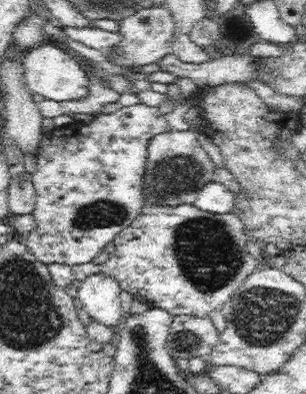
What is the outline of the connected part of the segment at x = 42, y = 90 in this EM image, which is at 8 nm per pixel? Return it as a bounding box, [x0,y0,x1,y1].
[21,44,90,102]

